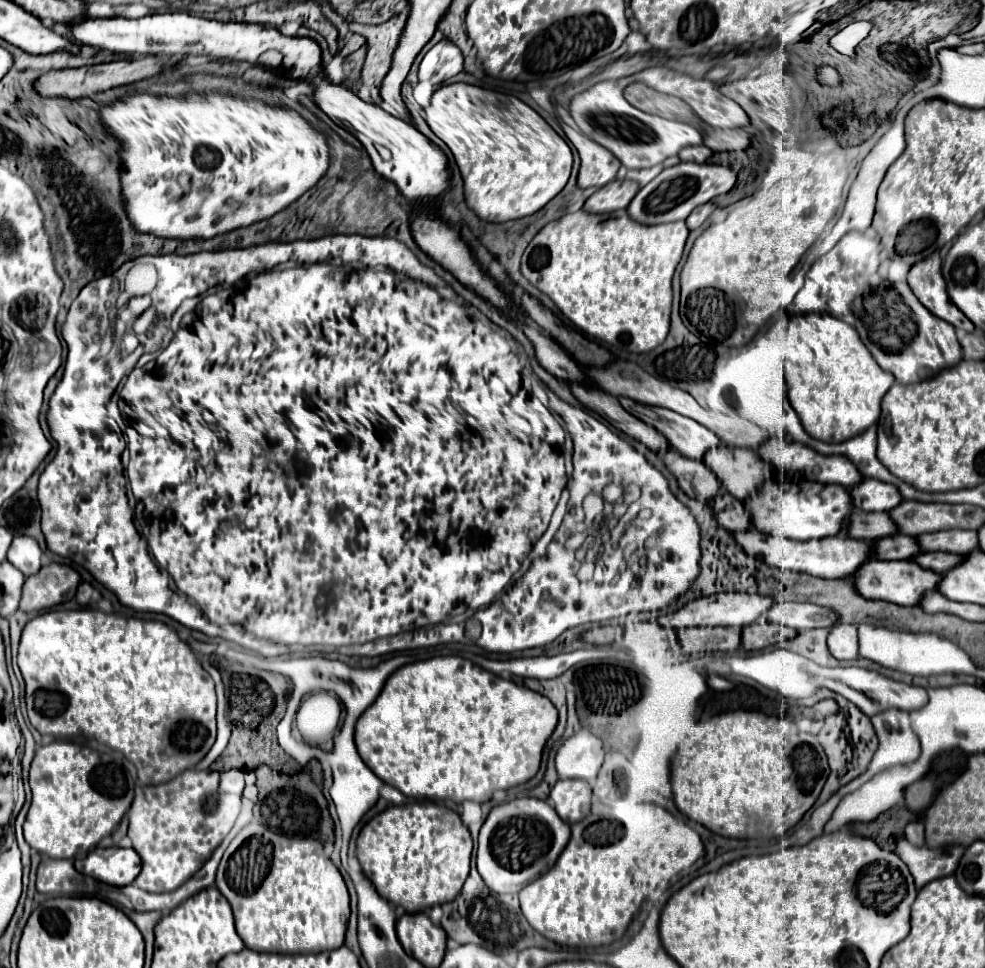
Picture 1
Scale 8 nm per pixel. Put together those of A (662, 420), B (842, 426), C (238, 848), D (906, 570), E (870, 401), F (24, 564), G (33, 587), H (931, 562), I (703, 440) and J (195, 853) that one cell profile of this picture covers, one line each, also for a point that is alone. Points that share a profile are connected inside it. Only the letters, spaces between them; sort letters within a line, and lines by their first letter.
A I
B E
C
D
F
G
H
J

